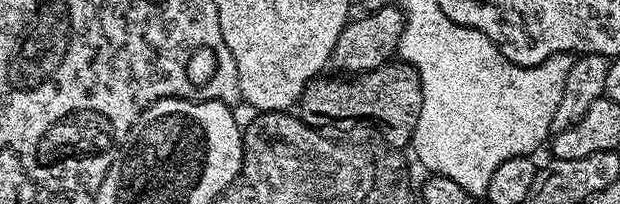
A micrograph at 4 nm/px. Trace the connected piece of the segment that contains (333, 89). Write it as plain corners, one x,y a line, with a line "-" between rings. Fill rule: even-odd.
389,61
384,66
374,68
372,71
353,74
351,77
336,77
340,79
324,79
317,77
306,85
306,89
300,95
298,104
298,116
302,122
310,126
312,122
320,121
322,117
338,117
339,115
376,115
381,121
389,125
397,135
405,135
412,130
412,124
416,122
416,115
420,105
420,73
411,63
403,61

